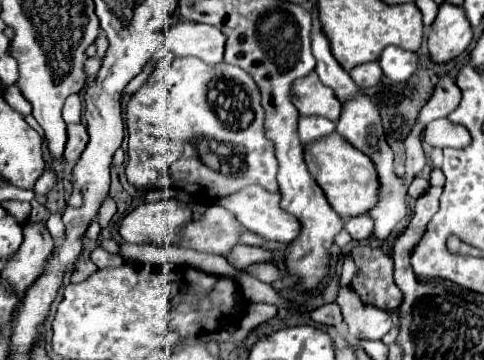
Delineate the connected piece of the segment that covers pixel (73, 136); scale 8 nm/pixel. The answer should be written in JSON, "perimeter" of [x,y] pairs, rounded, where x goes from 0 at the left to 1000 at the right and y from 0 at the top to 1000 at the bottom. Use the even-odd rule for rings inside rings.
{"perimeter":[[[147,344],[138,350],[138,400],[134,400],[134,422],[130,439],[147,456],[155,456],[171,422],[171,411],[184,394],[184,372],[180,356],[171,344]]]}

